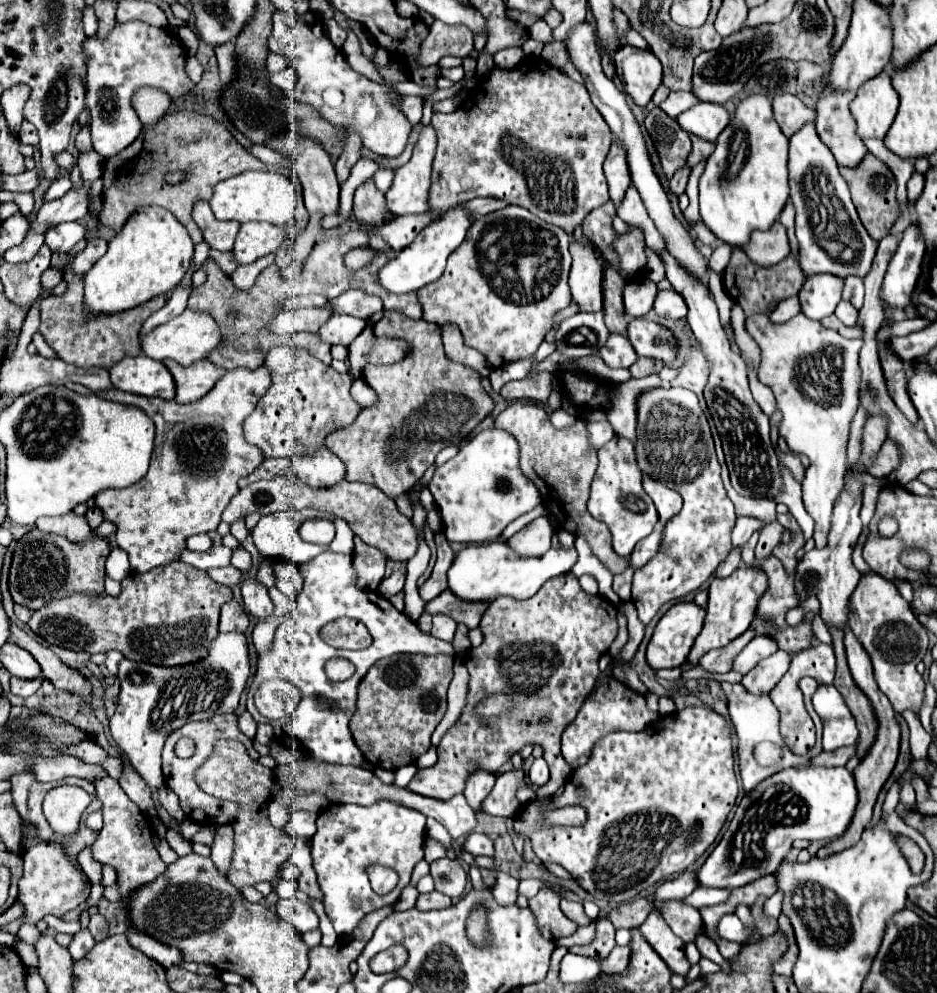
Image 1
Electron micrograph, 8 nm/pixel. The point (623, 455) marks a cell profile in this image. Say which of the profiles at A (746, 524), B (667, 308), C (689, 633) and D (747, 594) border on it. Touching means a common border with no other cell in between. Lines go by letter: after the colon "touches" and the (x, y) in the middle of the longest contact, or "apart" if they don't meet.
A: apart
B: apart
C: apart
D: apart

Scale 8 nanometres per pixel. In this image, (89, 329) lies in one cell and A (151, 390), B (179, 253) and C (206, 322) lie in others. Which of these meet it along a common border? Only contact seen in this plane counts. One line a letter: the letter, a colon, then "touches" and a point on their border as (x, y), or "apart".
A: touches (123, 358)
B: touches (115, 312)
C: touches (140, 345)

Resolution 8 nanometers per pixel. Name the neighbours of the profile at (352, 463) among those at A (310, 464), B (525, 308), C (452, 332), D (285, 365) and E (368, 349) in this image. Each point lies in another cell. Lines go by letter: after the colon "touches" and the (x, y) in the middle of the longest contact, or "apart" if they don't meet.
A: touches (337, 457)
B: touches (431, 321)
C: touches (456, 360)
D: touches (342, 428)
E: touches (389, 364)

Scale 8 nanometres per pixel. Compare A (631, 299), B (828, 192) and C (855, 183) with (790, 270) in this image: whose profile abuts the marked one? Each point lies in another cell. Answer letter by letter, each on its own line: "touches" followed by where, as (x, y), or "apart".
A: apart
B: touches (800, 265)
C: apart

